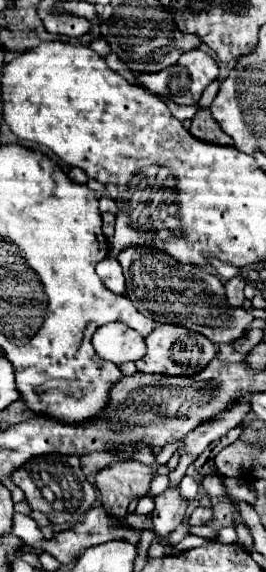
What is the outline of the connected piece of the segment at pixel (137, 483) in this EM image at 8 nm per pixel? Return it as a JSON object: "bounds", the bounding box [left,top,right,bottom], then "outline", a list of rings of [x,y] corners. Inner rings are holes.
{"bounds":[97,461,155,517],"outline":[[[117,461],[99,473],[97,489],[101,491],[101,505],[109,515],[125,517],[127,505],[133,497],[149,495],[155,471],[139,461]]]}

